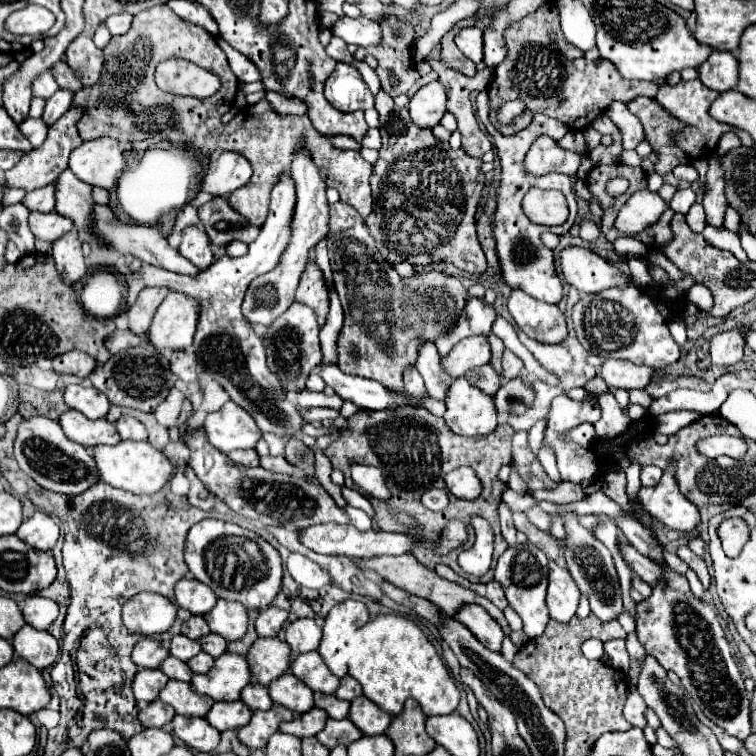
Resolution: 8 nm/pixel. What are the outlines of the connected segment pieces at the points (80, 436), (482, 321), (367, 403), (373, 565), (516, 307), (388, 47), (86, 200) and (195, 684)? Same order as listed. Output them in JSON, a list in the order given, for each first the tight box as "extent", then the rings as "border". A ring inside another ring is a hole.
[{"extent":[58,410,120,448],"border":[[[66,410],[58,418],[64,434],[86,448],[94,448],[98,444],[118,444],[120,436],[116,434],[114,424],[110,424],[106,418],[88,420],[78,410]]]},{"extent":[436,298,496,356],"border":[[[468,298],[464,310],[460,312],[460,318],[452,324],[452,330],[448,330],[448,332],[440,334],[440,338],[436,338],[438,352],[442,356],[446,356],[456,342],[460,342],[468,336],[476,336],[476,334],[486,336],[490,332],[494,320],[496,320],[494,306],[490,306],[478,298]]]},{"extent":[320,366,446,416],"border":[[[320,366],[320,376],[328,386],[332,386],[336,390],[336,394],[340,398],[350,400],[352,404],[366,408],[366,410],[386,410],[386,408],[410,404],[410,406],[422,406],[428,412],[432,412],[434,416],[442,416],[444,408],[446,408],[444,402],[440,402],[432,396],[416,400],[406,392],[388,390],[386,386],[382,386],[376,380],[344,374],[336,366]]]},{"extent":[360,554,512,636],"border":[[[400,554],[400,556],[376,556],[376,558],[368,558],[368,560],[360,560],[360,566],[368,568],[368,570],[374,570],[374,572],[380,574],[386,582],[390,582],[390,584],[394,584],[394,586],[406,590],[408,594],[414,594],[414,596],[420,596],[420,598],[430,600],[430,602],[436,604],[440,610],[444,610],[448,616],[454,616],[456,610],[458,610],[462,604],[468,604],[468,602],[486,606],[486,610],[490,612],[490,616],[496,618],[496,620],[500,622],[504,634],[510,636],[510,632],[512,632],[510,626],[508,626],[508,622],[506,622],[506,618],[504,618],[504,614],[502,614],[502,610],[498,610],[490,600],[486,600],[486,598],[482,598],[482,596],[478,596],[478,594],[474,594],[474,592],[468,590],[468,588],[462,588],[462,586],[456,584],[456,582],[450,582],[450,580],[446,580],[446,578],[440,578],[434,570],[428,570],[426,566],[422,566],[412,554]]]},{"extent":[508,290,566,344],"border":[[[512,290],[508,312],[518,328],[538,342],[558,344],[566,338],[566,320],[558,306],[540,302],[522,290]]]},{"extent":[354,16,420,98],"border":[[[386,16],[378,20],[380,28],[382,28],[382,42],[378,46],[370,46],[370,48],[358,48],[354,58],[358,62],[364,60],[366,54],[372,54],[378,58],[380,66],[374,70],[380,78],[382,90],[386,94],[390,94],[392,98],[406,94],[408,88],[420,78],[414,60],[412,60],[412,46],[414,46],[414,28],[410,24],[404,24],[404,20],[400,20],[398,16]],[[394,26],[398,26],[398,30],[402,32],[398,38],[392,34]],[[388,70],[394,70],[398,74],[400,84],[396,88],[390,86],[388,82]]]},{"extent":[54,168,98,242],"border":[[[66,168],[64,172],[60,172],[60,178],[56,178],[54,182],[56,186],[56,212],[72,218],[72,222],[78,226],[80,238],[86,242],[98,242],[98,238],[92,236],[90,230],[90,212],[94,206],[92,200],[92,186],[88,186],[86,182],[80,182],[70,168]]]},{"extent":[190,652,250,700],"border":[[[226,652],[216,658],[216,664],[208,674],[194,674],[190,684],[194,692],[210,696],[212,700],[240,700],[240,692],[250,678],[246,658]]]}]

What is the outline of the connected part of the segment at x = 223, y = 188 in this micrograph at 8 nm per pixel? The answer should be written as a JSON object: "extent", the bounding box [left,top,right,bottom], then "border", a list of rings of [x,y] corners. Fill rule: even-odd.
{"extent":[200,152,252,196],"border":[[[222,152],[218,160],[212,160],[206,168],[200,190],[210,196],[228,196],[242,188],[252,176],[248,160],[236,152]]]}

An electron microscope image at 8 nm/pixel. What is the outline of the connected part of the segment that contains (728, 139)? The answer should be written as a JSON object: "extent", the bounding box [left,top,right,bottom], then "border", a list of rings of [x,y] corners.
{"extent":[716,132,741,156],"border":[[[728,132],[728,134],[722,134],[722,136],[720,136],[720,142],[718,142],[718,146],[716,146],[716,152],[718,152],[720,156],[724,156],[724,154],[728,154],[728,150],[734,150],[734,148],[738,148],[739,146],[741,146],[741,142],[736,134]]]}

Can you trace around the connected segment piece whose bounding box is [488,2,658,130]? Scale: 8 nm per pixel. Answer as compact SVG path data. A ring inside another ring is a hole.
M554 2L542 4L534 14L528 14L520 22L508 26L504 32L504 42L506 42L508 54L504 62L500 62L494 68L494 78L488 86L490 102L506 102L506 100L522 98L530 106L530 112L526 114L542 112L546 116L552 116L564 122L564 126L568 126L570 130L582 130L596 116L600 116L612 100L630 102L636 96L648 96L648 98L656 96L658 86L654 82L624 80L618 74L616 66L612 66L612 62L600 58L596 48L584 54L576 46L572 46L560 30L558 8ZM548 32L556 32L558 36L556 44L550 42ZM578 56L586 58L584 70L576 70L572 66L572 60ZM558 96L562 96L566 102L556 104ZM592 110L594 110L594 116L588 116Z

